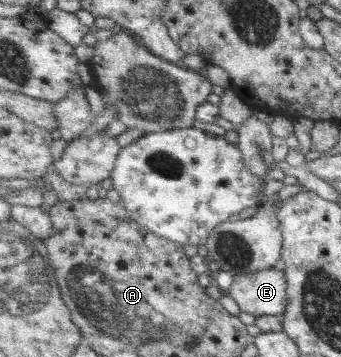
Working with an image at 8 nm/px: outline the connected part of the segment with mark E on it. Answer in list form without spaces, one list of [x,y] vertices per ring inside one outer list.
[[[276,268],[265,269],[262,272],[252,272],[237,276],[232,290],[227,293],[234,301],[238,302],[243,311],[247,311],[256,318],[264,315],[284,316],[288,309],[288,286],[289,279],[284,270]]]

